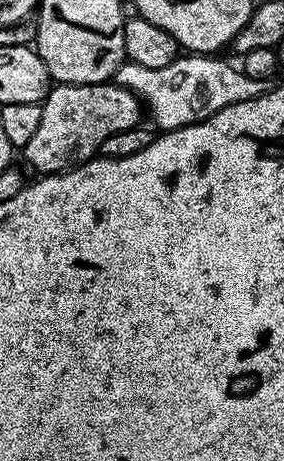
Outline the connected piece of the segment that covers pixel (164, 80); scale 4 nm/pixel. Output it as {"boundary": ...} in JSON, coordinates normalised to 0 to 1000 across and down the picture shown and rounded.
{"boundary":[[[658,115],[634,126],[609,130],[595,141],[581,141],[581,150],[511,150],[511,141],[482,141],[479,137],[440,132],[430,137],[430,141],[419,143],[419,152],[412,156],[412,176],[426,187],[454,191],[454,195],[461,195],[465,202],[475,204],[479,210],[500,221],[507,234],[514,234],[514,239],[525,243],[528,256],[532,249],[539,256],[546,256],[549,269],[542,267],[542,273],[556,278],[563,286],[616,284],[630,275],[662,275],[683,267],[722,262],[750,245],[764,245],[806,228],[835,228],[835,219],[877,219],[880,215],[898,215],[908,206],[926,204],[933,184],[919,176],[891,176],[891,167],[877,167],[866,163],[866,158],[859,158],[856,152],[835,150],[831,139],[824,145],[820,139],[796,137],[792,130],[771,126],[785,124],[761,124],[743,115]]]}

